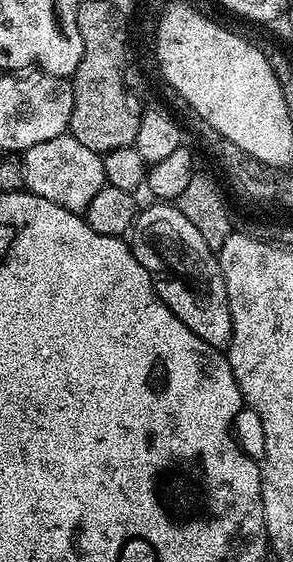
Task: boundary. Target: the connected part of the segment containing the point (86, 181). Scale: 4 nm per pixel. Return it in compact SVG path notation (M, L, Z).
M68 133L51 137L51 141L43 141L34 147L28 147L23 153L20 165L23 169L24 190L30 195L38 195L47 201L55 201L55 205L68 211L85 212L87 205L91 205L92 199L95 198L95 193L99 193L99 189L107 186L102 156L96 151L87 149L87 145L82 145L80 141L75 141L75 137Z

